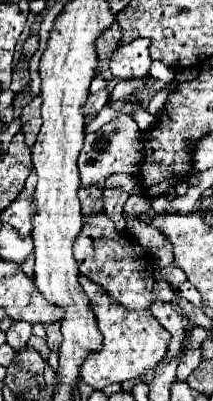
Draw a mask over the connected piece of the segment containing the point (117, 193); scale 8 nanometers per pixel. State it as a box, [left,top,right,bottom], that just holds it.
[104,188,128,232]

